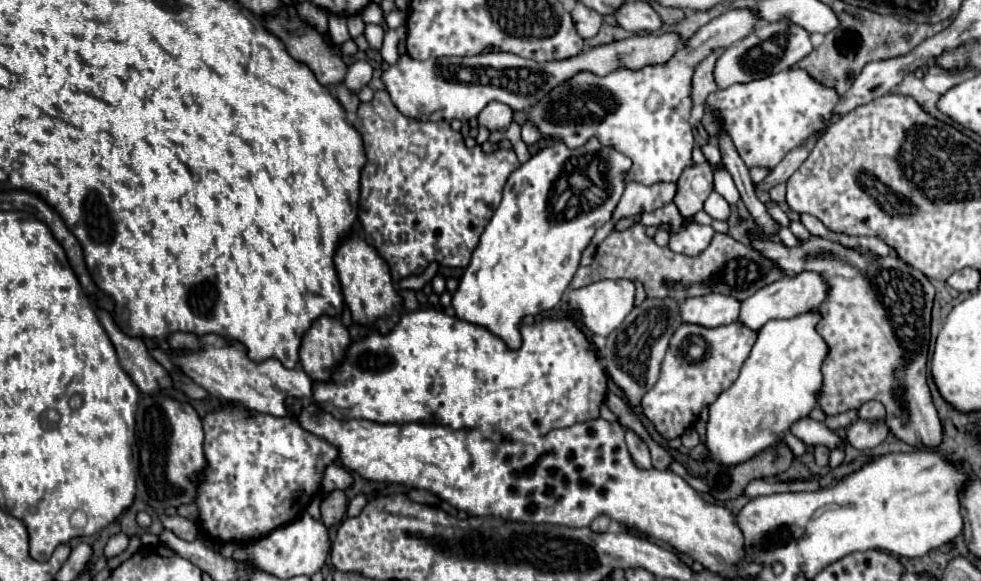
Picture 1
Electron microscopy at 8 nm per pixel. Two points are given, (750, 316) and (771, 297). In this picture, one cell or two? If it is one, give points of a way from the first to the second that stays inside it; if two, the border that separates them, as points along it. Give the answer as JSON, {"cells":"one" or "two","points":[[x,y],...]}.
{"cells":"one","points":[[760,306]]}

